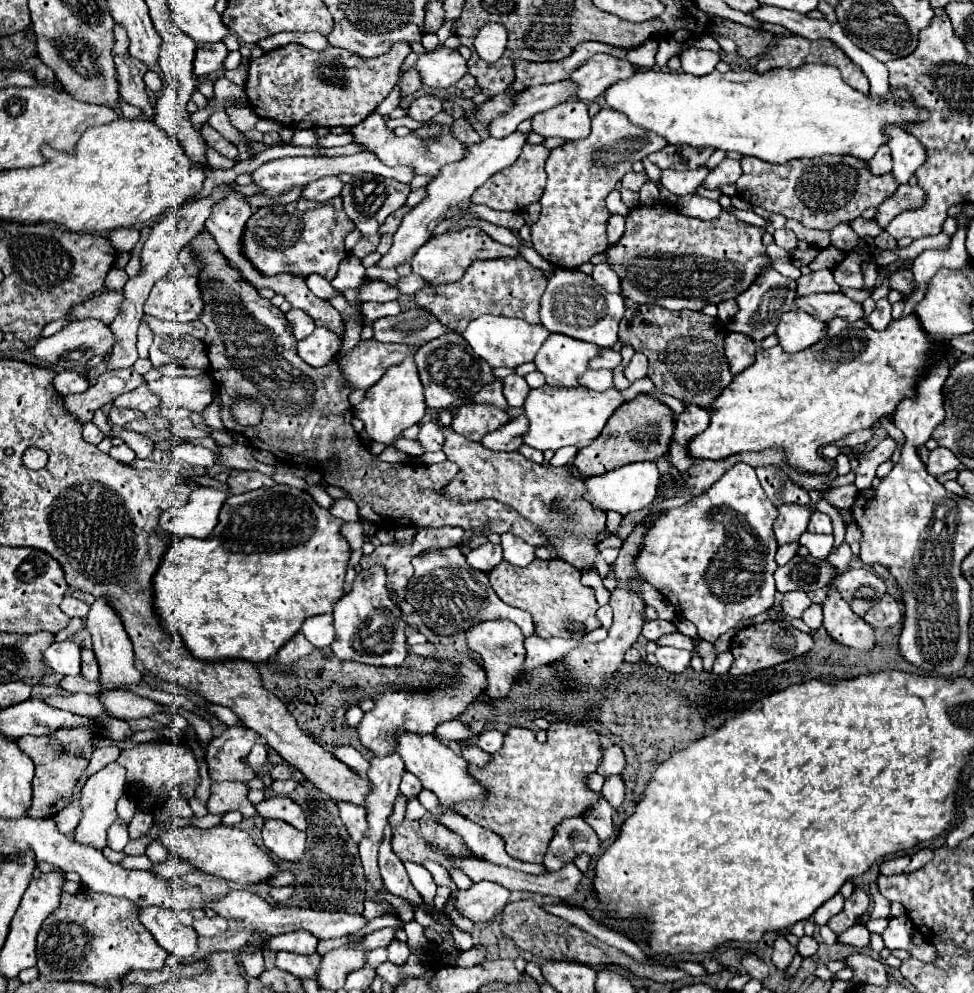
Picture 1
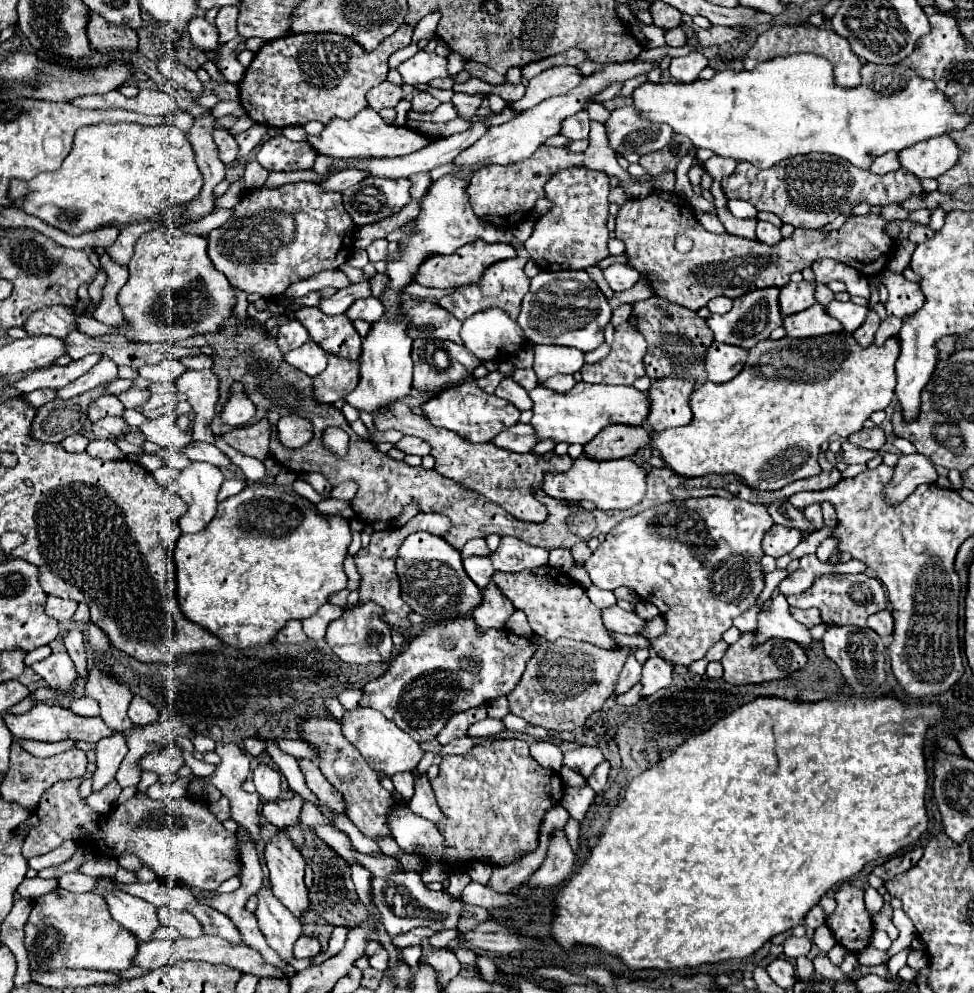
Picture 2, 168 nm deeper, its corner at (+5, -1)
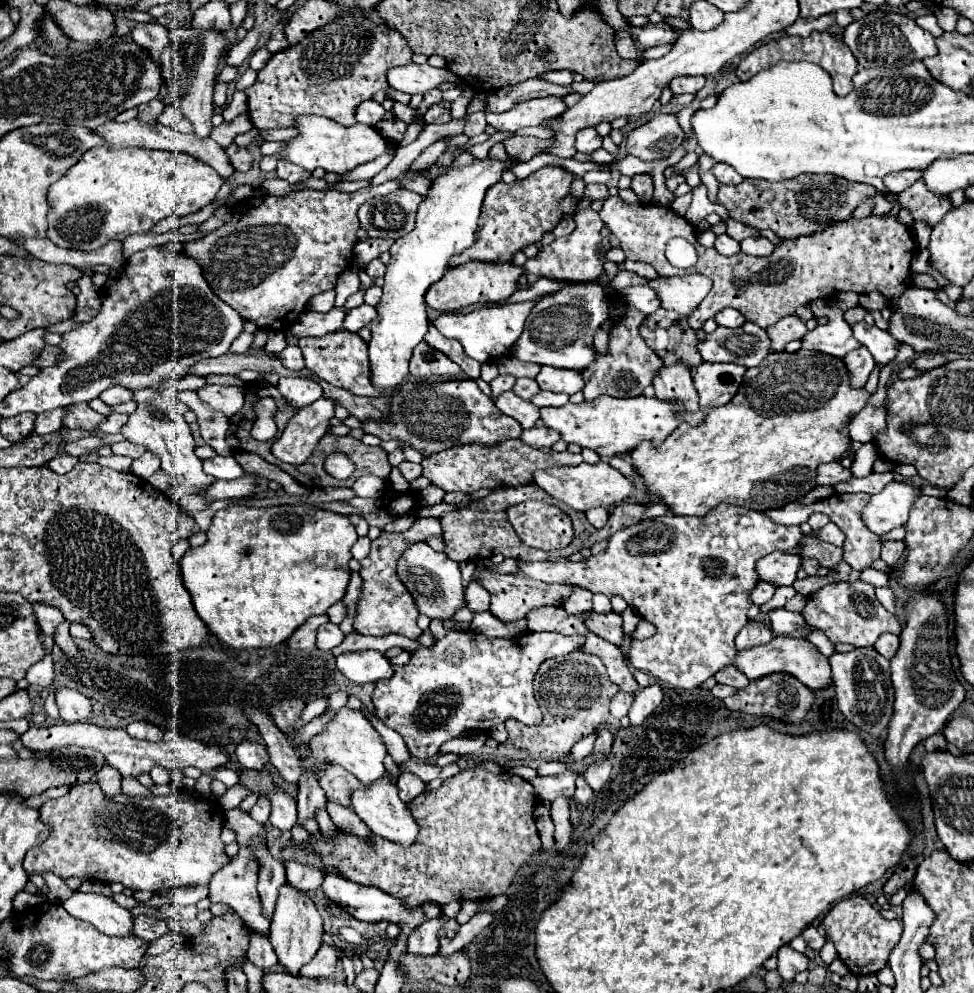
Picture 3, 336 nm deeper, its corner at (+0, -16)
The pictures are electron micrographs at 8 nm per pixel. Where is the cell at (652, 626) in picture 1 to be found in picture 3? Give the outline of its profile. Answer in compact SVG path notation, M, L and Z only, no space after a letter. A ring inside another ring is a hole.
M615 612L609 614L591 614L587 618L587 626L591 626L591 632L595 632L597 636L601 636L603 640L621 646L625 634L623 634L623 618Z

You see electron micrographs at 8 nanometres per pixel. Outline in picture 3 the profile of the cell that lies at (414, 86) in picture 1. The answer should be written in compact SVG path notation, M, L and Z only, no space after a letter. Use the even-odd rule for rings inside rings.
M367 100L367 104L361 104L359 106L359 112L355 114L357 116L357 122L363 122L367 126L375 126L377 122L381 122L385 118L385 108L383 104L375 102L375 100Z

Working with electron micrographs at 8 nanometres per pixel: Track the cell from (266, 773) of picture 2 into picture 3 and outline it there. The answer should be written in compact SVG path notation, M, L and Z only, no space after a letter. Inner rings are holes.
M259 796L257 804L251 808L251 816L261 824L265 824L269 820L269 814L271 814L271 800L267 800L267 796Z

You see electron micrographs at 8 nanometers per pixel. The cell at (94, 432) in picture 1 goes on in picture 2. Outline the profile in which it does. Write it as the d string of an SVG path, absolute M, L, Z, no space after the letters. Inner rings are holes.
M70 435L70 437L66 437L64 441L62 441L62 447L68 451L68 453L80 453L80 451L84 451L86 449L86 445L88 445L88 439L84 437L84 435Z

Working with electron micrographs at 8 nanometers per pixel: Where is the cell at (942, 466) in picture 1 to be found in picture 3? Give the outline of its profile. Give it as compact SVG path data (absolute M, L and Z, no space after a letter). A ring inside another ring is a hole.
M893 480L879 494L871 496L863 510L863 520L867 528L883 536L897 526L905 526L913 504L921 498L921 488Z

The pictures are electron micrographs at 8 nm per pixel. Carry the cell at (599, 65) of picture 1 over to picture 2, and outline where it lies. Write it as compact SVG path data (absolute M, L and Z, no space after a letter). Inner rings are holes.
M564 65L564 67L552 67L548 71L542 71L538 77L532 77L526 85L526 93L522 99L512 101L510 109L520 113L526 111L540 101L554 97L554 95L566 95L582 81L582 75L576 71L576 67Z

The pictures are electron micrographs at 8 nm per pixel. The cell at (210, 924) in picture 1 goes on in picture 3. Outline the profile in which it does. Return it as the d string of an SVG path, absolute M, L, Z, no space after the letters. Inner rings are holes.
M135 916L135 936L151 942L161 938L171 930L165 918L151 918L151 916Z

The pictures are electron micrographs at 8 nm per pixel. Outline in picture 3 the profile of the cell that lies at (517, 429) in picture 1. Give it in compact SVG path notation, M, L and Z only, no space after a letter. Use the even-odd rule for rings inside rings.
M531 428L531 430L523 430L521 440L537 450L551 448L559 440L559 432L551 432L549 428Z

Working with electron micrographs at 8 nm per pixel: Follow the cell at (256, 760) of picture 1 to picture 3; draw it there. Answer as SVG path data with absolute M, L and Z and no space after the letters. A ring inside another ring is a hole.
M243 742L237 746L235 750L239 762L245 768L253 768L253 770L263 770L269 764L269 756L267 756L267 748L259 742Z

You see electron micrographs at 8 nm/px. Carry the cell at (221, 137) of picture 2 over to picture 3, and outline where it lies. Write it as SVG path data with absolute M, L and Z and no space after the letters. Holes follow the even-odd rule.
M231 144L225 152L227 152L229 162L235 168L235 172L247 172L251 168L253 158L251 158L251 154L249 154L247 148L239 148L237 144Z

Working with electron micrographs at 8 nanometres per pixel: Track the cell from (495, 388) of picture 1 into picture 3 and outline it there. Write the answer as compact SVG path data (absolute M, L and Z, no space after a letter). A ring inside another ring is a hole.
M497 376L493 382L491 382L491 390L493 390L493 398L501 396L503 392L509 392L515 384L515 378L513 376Z

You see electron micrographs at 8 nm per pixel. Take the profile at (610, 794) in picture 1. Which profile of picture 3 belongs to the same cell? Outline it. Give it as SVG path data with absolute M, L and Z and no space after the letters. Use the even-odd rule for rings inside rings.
M599 760L599 762L593 762L587 770L585 770L585 780L587 784L593 788L595 794L599 794L603 790L603 786L607 784L609 780L609 772L611 772L611 764L609 760Z

